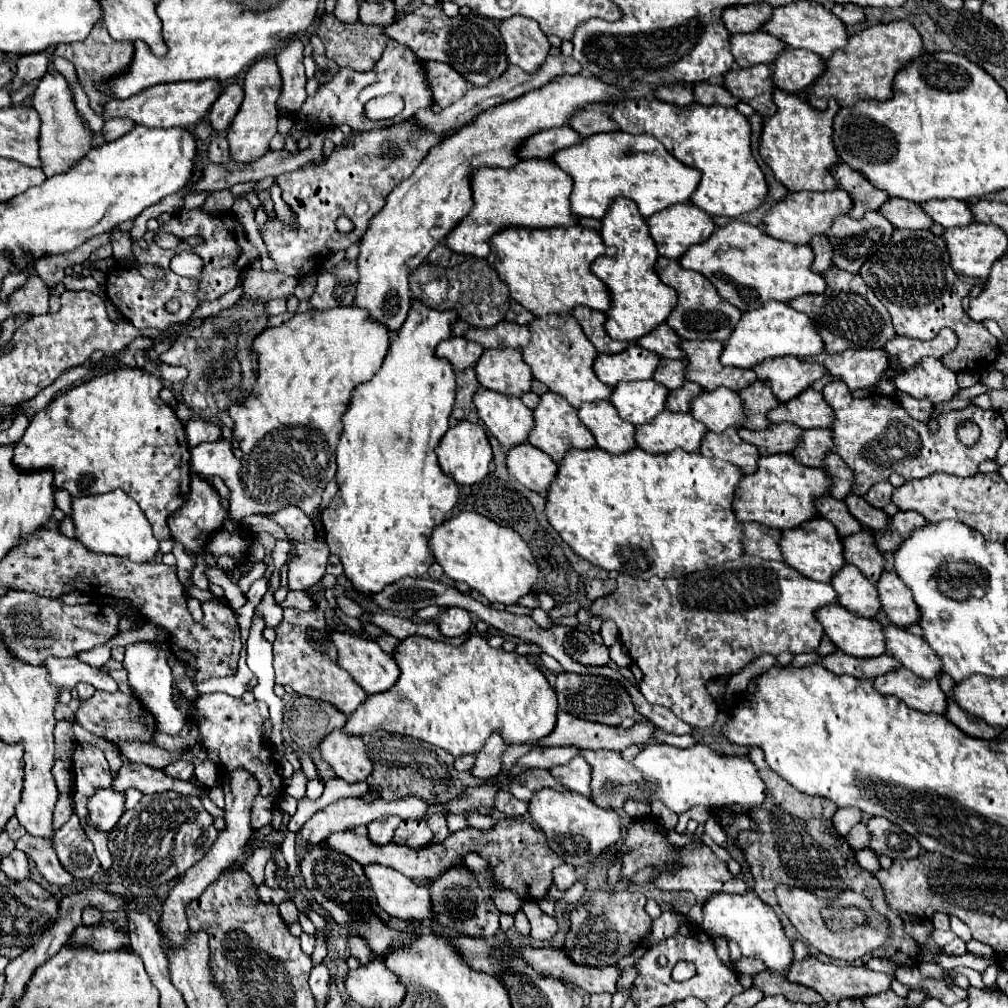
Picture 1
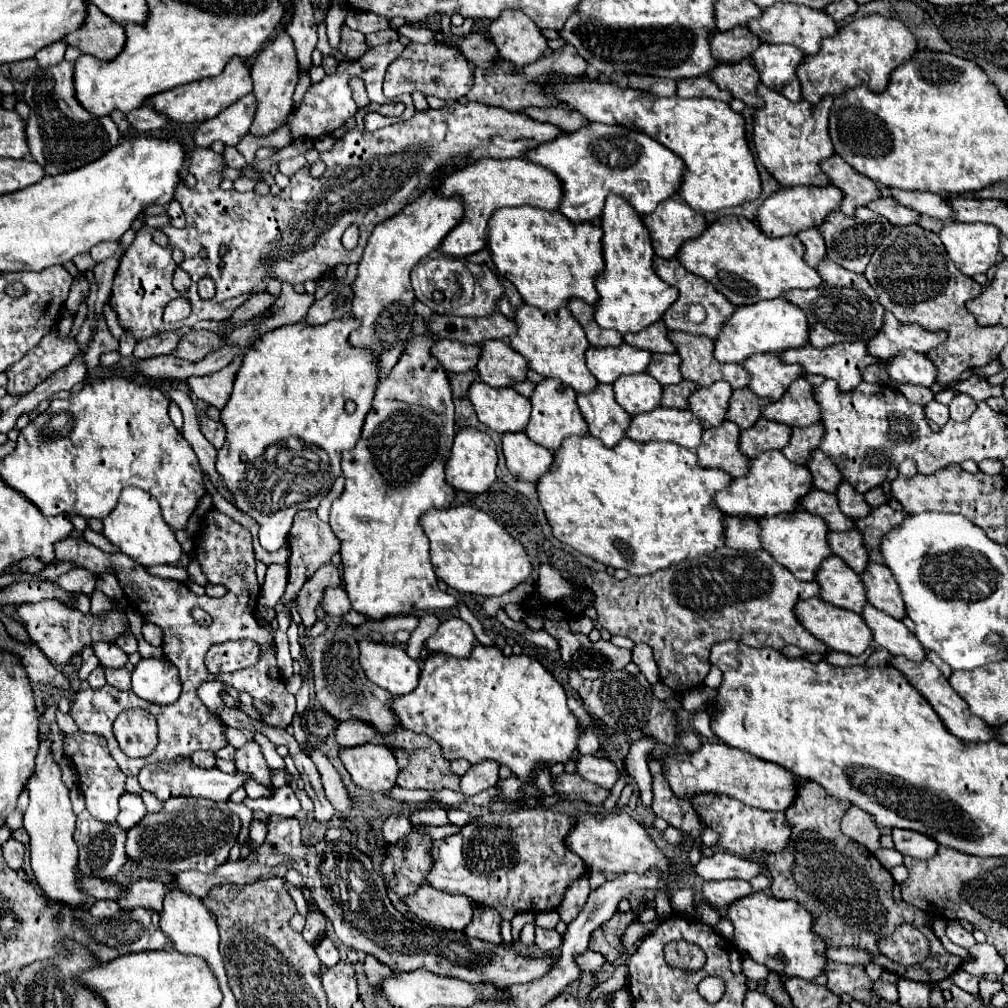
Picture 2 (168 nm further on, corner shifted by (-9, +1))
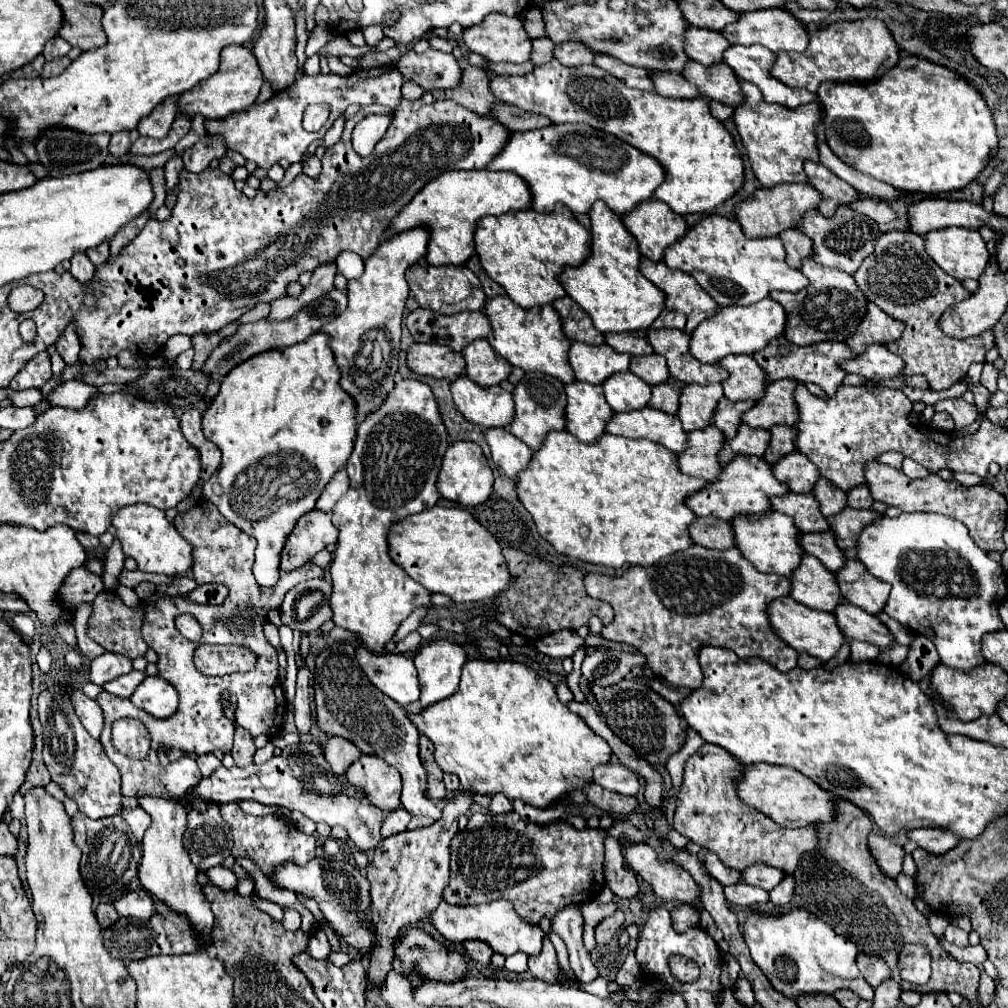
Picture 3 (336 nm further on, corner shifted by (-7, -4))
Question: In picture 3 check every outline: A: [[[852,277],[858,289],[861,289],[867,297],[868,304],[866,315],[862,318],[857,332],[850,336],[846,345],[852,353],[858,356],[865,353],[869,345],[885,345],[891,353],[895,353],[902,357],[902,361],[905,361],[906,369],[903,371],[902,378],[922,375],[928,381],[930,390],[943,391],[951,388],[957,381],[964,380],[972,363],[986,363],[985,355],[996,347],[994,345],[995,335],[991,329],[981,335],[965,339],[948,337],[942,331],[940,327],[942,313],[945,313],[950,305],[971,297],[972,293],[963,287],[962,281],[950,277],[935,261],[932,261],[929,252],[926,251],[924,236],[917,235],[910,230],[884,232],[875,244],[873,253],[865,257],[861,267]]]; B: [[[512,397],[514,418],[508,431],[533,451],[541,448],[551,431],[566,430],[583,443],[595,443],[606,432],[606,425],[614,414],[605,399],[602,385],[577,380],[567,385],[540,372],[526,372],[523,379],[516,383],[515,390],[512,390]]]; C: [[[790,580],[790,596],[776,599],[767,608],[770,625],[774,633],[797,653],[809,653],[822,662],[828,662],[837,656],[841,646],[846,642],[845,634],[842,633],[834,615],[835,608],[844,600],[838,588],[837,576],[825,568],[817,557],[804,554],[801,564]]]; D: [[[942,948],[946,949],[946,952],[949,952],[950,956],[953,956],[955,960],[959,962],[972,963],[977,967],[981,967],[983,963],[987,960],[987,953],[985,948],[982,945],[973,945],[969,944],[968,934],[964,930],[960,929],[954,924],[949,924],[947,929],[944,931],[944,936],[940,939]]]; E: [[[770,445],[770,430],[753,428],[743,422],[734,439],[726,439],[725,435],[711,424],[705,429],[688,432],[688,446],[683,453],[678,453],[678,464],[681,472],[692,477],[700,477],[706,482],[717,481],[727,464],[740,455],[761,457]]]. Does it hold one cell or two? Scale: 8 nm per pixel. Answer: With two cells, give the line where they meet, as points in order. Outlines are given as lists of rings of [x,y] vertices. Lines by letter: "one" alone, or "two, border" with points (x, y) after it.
A: two, border (868, 302), (873, 302), (904, 324), (900, 336), (885, 345)
B: two, border (565, 384), (566, 404), (563, 411), (566, 429)
C: two, border (790, 596), (816, 610), (833, 613)
D: two, border (942, 937), (949, 943), (959, 947), (969, 944)
E: two, border (726, 439), (718, 453), (718, 458), (723, 464)

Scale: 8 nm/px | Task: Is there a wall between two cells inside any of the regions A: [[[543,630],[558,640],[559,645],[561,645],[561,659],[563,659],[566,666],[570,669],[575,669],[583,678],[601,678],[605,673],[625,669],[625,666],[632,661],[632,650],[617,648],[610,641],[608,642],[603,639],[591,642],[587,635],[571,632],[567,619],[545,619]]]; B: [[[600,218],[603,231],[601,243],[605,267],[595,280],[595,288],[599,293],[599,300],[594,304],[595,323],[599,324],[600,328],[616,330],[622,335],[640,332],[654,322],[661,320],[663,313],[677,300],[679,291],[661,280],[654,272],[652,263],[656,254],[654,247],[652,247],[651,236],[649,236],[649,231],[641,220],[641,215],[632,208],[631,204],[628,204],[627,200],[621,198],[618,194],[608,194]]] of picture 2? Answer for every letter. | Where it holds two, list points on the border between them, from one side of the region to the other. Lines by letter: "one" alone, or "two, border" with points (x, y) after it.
A: one
B: one

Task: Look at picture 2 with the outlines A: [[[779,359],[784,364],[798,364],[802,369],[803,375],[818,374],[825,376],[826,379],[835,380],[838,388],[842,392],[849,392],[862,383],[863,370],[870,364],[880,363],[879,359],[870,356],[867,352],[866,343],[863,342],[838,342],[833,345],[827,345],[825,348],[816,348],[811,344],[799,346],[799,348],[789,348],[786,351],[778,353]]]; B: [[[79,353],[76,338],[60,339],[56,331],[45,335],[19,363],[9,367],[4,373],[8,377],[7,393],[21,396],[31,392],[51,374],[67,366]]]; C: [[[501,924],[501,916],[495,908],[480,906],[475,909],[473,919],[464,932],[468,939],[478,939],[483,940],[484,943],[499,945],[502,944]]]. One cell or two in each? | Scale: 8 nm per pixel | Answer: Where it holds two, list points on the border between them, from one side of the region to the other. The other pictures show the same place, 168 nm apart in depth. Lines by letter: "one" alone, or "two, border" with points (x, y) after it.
A: one
B: one
C: one

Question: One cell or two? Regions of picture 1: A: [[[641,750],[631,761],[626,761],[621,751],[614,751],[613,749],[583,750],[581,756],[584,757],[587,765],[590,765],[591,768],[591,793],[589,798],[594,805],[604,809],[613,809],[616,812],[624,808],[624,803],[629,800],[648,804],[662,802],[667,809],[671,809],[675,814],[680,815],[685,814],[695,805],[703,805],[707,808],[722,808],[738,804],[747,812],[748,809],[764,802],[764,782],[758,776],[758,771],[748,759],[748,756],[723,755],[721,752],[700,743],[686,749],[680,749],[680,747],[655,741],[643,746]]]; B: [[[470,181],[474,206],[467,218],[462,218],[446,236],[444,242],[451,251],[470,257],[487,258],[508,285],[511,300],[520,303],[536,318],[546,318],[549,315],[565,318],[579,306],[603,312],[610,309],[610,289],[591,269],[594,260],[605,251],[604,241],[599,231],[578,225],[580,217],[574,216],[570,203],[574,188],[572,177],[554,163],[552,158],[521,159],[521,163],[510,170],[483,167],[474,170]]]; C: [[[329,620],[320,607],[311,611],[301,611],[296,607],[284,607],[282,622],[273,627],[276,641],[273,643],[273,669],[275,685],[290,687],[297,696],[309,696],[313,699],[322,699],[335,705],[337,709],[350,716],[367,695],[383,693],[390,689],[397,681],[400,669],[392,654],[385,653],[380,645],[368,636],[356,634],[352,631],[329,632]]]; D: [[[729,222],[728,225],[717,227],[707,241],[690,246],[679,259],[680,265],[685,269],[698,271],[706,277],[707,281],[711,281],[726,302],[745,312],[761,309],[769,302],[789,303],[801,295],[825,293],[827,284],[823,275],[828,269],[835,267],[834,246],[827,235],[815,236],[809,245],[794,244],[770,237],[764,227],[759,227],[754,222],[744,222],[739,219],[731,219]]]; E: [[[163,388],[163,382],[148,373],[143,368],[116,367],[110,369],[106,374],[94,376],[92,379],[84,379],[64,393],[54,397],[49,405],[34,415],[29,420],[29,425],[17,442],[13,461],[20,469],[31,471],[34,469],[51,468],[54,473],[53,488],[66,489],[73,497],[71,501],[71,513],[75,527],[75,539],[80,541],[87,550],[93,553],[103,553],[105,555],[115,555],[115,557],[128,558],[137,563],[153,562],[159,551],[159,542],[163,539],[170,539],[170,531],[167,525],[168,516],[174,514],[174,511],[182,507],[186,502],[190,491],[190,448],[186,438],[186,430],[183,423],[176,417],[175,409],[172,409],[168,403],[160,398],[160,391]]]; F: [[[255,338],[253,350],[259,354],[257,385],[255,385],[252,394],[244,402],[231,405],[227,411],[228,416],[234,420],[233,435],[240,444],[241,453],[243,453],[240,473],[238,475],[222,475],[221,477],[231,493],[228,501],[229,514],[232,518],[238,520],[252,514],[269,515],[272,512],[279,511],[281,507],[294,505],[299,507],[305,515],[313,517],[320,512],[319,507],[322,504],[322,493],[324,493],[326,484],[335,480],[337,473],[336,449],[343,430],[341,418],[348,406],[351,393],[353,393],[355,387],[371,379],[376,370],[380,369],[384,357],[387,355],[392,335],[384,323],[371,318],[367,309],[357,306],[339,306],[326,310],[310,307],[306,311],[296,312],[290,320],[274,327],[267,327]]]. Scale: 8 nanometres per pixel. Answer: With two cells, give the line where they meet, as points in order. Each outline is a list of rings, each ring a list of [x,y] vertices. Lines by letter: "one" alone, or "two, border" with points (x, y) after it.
A: one
B: two, border (577, 224), (550, 228), (503, 228), (491, 239), (487, 258)
C: two, border (330, 633), (331, 641), (336, 650), (336, 663), (367, 694)
D: two, border (809, 244), (814, 256), (812, 269), (822, 276)
E: two, border (73, 498), (120, 488), (138, 505), (149, 522), (153, 536), (159, 541)
F: one

